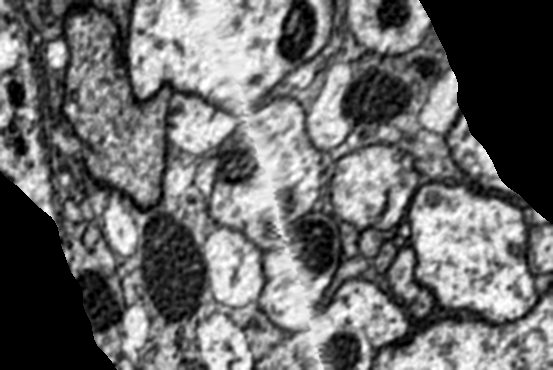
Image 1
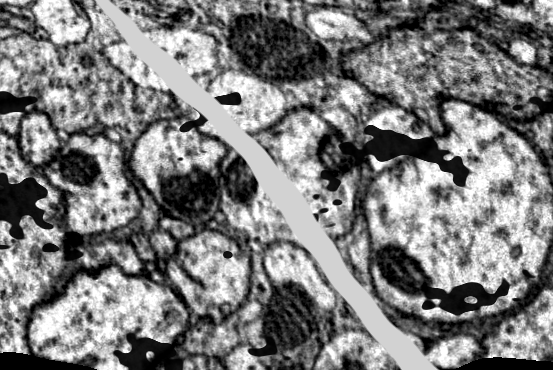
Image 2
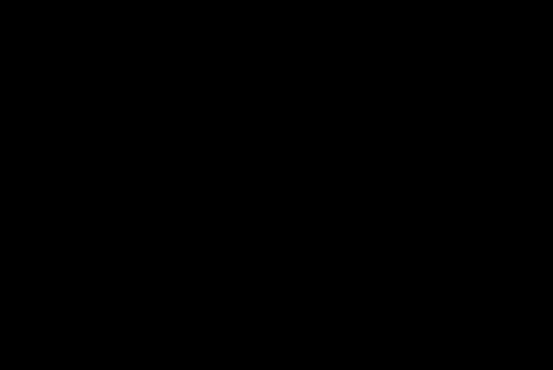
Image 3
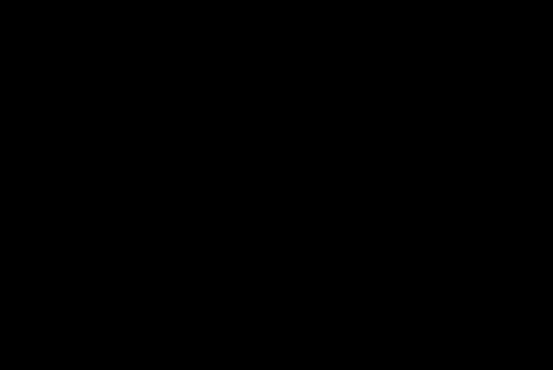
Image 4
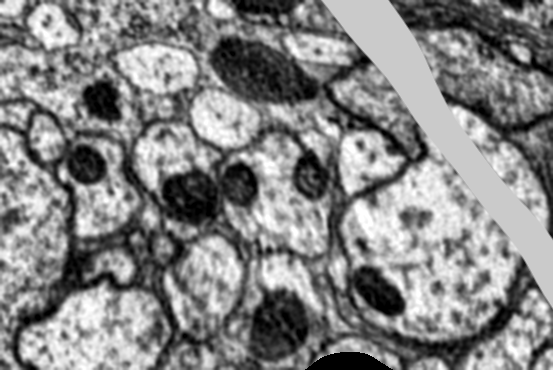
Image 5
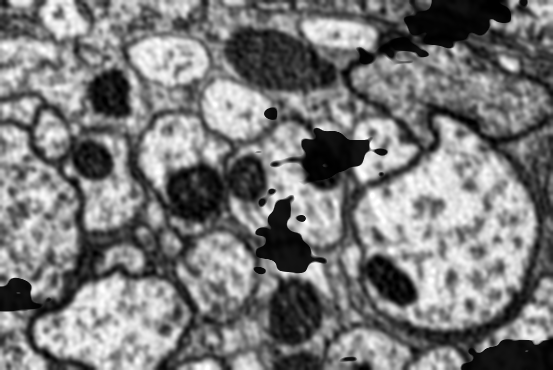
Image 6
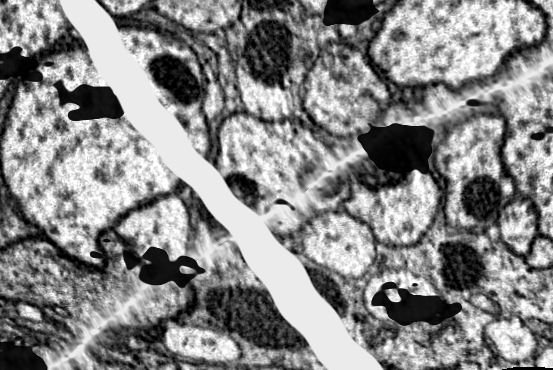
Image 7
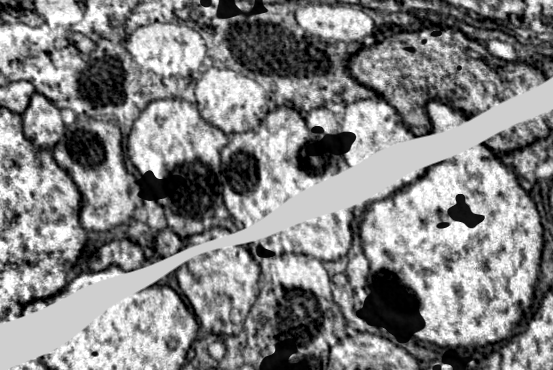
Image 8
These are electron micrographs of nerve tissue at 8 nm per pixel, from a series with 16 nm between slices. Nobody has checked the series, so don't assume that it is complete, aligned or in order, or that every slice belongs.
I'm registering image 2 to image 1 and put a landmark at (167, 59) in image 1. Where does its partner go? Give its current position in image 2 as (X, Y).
(465, 143)

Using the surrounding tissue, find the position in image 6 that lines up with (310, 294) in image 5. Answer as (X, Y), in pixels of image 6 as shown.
(323, 282)

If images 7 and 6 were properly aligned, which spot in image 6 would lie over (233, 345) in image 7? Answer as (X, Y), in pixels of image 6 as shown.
(307, 34)

